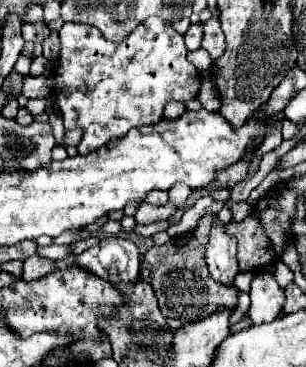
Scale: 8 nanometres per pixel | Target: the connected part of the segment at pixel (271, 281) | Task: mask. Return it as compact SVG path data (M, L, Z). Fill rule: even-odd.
M262 271L252 279L250 299L252 299L252 305L248 309L248 315L254 325L260 325L276 319L286 297L284 297L284 289L278 285L274 275L268 271Z

